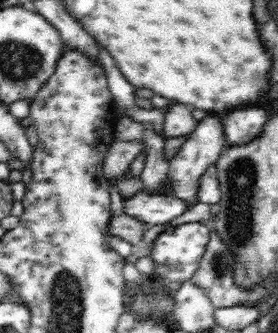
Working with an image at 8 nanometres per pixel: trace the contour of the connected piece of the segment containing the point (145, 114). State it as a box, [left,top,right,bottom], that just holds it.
[98,47,165,136]

